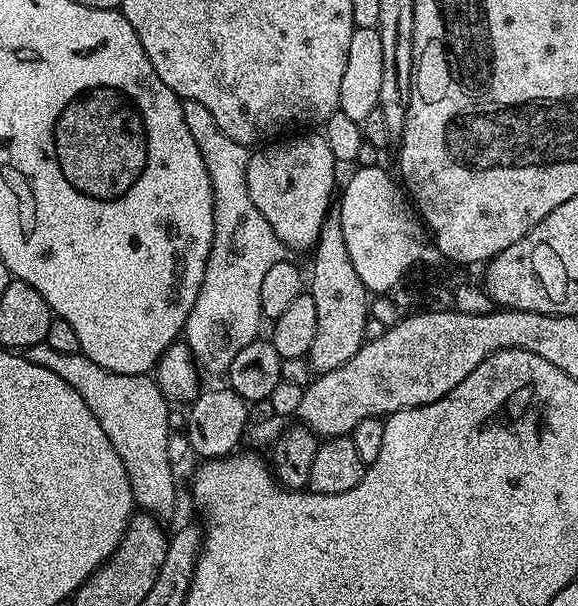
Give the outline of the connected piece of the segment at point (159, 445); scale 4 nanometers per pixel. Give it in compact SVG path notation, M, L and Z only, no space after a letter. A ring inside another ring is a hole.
M38 343L36 346L25 349L24 355L32 365L41 366L63 378L64 382L72 386L80 394L80 398L84 399L88 410L96 414L96 422L100 422L104 434L108 434L108 442L116 446L116 454L120 454L120 462L124 462L124 470L128 470L128 482L132 486L135 505L143 513L155 518L172 515L174 503L178 500L178 492L174 489L174 468L170 465L171 405L159 390L157 381L149 375L116 374L114 371L96 365L96 362L82 353L63 354L45 343Z

